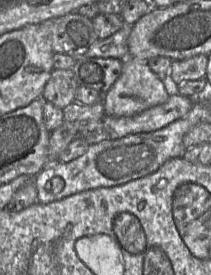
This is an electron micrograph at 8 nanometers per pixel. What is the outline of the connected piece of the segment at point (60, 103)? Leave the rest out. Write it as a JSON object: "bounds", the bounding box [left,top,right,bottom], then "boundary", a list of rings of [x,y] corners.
{"bounds":[42,69,79,108],"boundary":[[[53,69],[47,81],[42,97],[58,108],[65,108],[75,102],[79,84],[72,69]]]}

